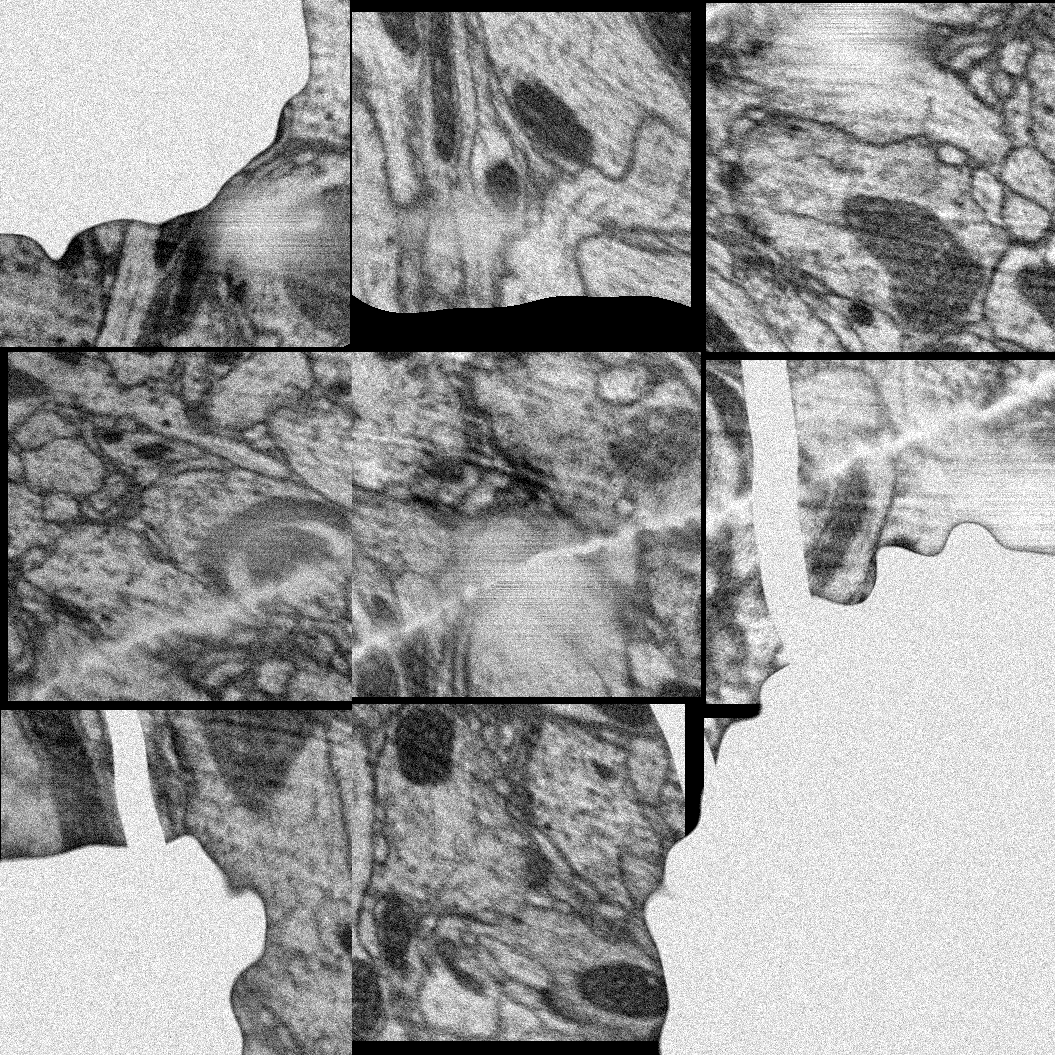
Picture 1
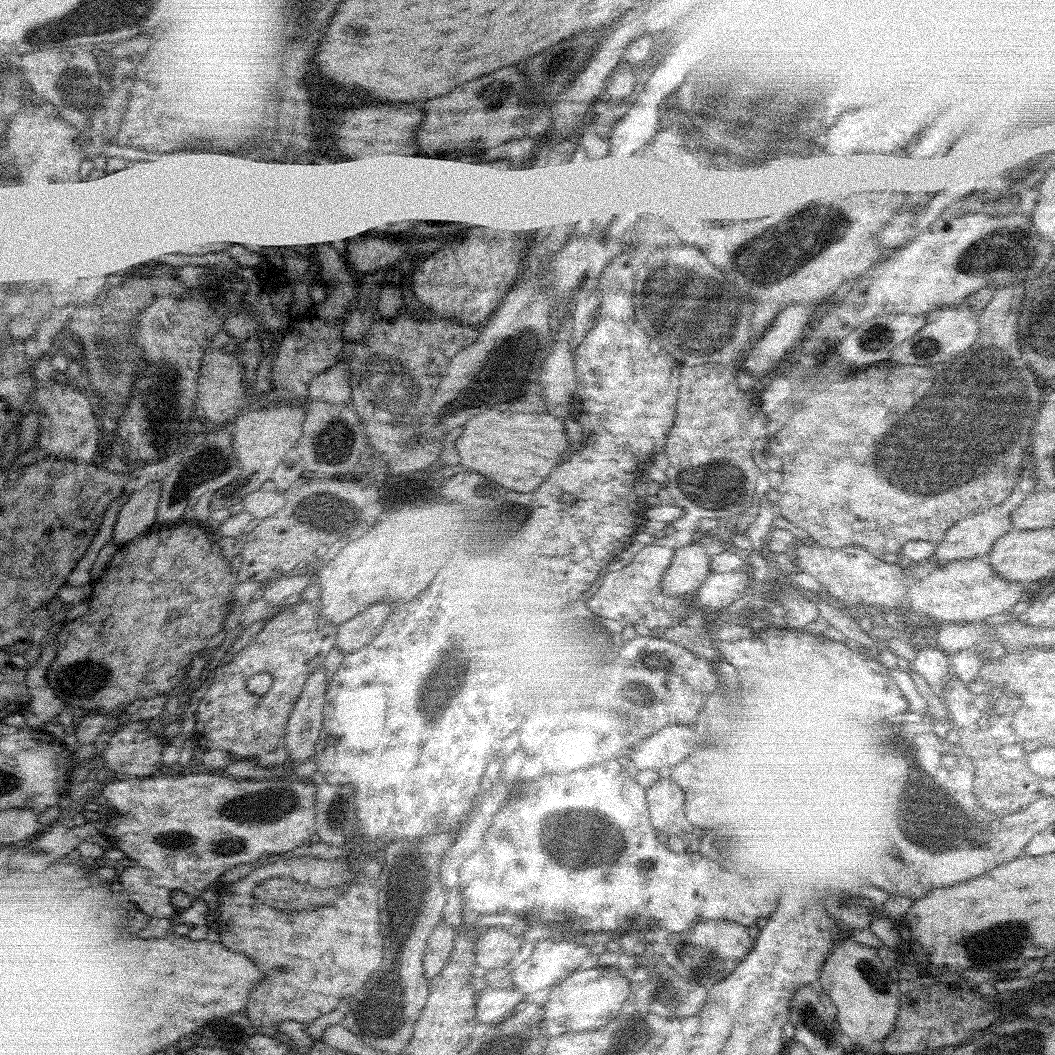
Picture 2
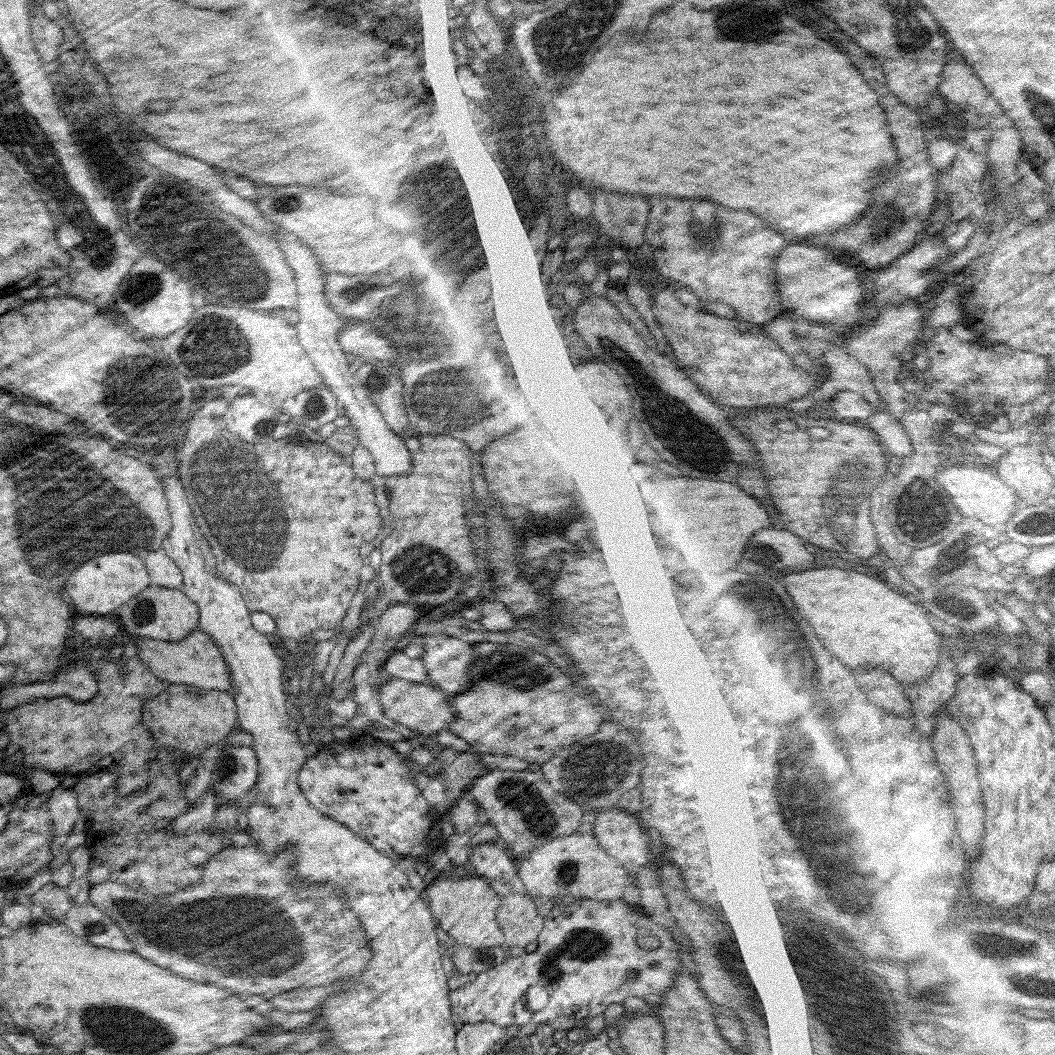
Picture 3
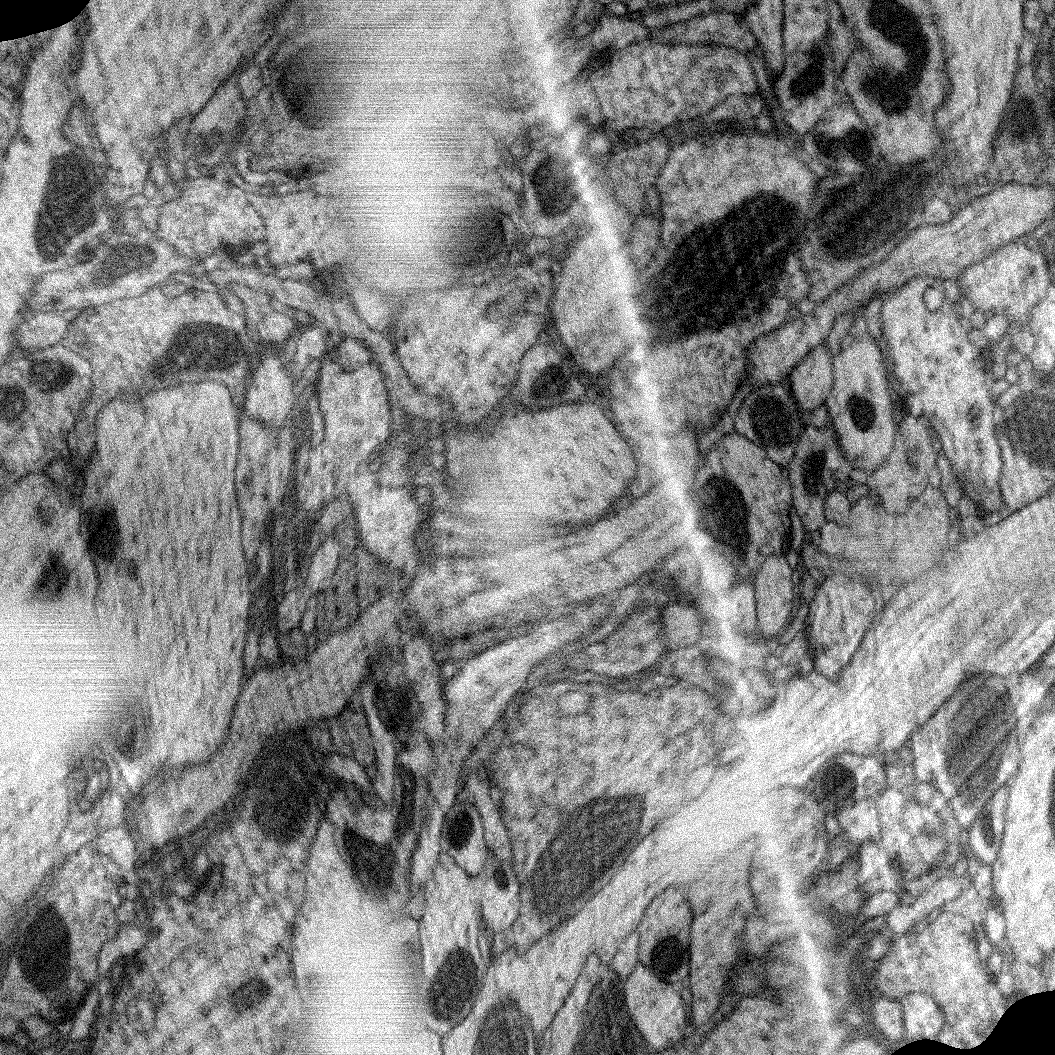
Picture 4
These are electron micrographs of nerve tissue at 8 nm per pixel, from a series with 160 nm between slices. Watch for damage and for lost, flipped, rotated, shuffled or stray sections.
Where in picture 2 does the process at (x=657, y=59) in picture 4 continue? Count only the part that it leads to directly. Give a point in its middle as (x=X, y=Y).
(x=289, y=642)

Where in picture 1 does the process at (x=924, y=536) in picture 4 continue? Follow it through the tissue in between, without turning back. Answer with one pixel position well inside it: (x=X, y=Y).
(x=62, y=465)

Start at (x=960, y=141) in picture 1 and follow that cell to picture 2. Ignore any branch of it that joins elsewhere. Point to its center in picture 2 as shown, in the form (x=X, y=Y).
(x=853, y=576)

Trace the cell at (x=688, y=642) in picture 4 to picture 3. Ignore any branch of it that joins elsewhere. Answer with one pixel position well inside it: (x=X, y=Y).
(x=399, y=619)

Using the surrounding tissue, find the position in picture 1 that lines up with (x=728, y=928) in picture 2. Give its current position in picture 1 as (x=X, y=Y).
(x=141, y=383)

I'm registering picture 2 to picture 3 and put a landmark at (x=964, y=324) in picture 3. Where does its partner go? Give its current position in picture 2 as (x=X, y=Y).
(x=269, y=141)

